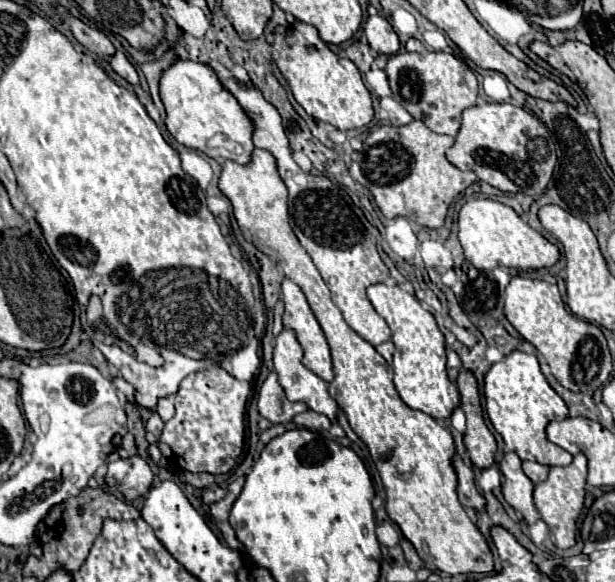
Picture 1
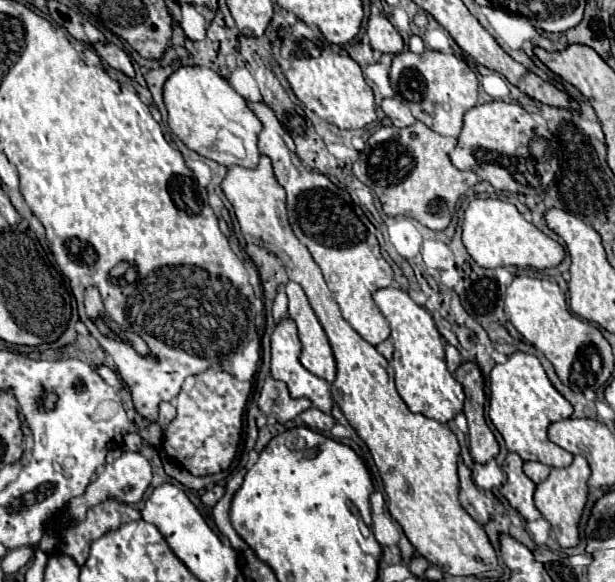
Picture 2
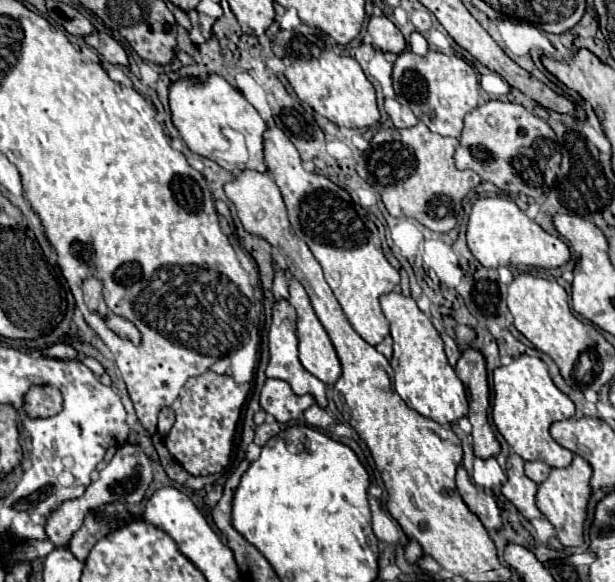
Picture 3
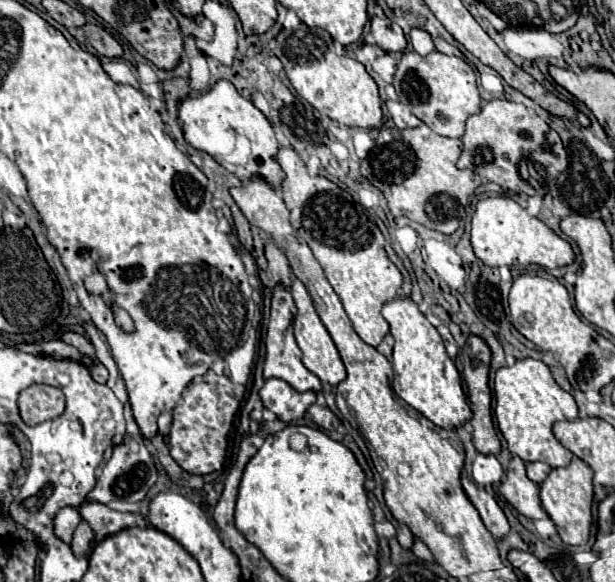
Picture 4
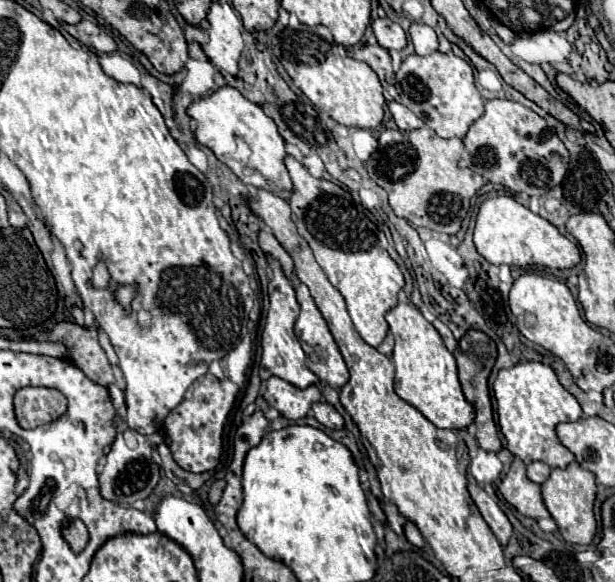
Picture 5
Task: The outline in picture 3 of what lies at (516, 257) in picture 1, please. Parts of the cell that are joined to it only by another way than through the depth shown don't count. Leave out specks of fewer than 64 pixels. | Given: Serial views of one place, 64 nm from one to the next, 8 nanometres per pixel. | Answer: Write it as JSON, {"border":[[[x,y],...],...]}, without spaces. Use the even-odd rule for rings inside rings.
{"border":[[[500,196],[478,198],[472,204],[472,212],[468,216],[466,226],[466,240],[470,252],[484,268],[520,266],[520,264],[536,268],[558,268],[570,260],[570,250],[560,238],[544,232],[512,200]]]}

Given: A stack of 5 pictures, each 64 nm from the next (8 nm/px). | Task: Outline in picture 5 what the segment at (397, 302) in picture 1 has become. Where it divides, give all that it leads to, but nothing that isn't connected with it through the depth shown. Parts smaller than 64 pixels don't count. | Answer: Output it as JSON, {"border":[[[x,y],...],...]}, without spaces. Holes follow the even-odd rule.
{"border":[[[398,302],[386,312],[386,322],[390,324],[390,332],[396,340],[392,354],[392,362],[396,366],[396,394],[404,402],[420,410],[434,426],[446,430],[466,430],[466,426],[474,422],[474,406],[462,394],[456,372],[456,360],[446,350],[436,328],[420,314],[414,304],[402,302]]]}

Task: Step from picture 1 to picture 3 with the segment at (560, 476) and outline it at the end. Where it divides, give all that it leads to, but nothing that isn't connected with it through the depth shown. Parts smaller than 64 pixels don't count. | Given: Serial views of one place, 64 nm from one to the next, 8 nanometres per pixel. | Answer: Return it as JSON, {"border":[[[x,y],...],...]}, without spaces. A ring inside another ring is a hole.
{"border":[[[574,456],[570,466],[552,468],[550,476],[542,484],[538,484],[536,506],[548,518],[548,522],[556,528],[556,534],[562,546],[580,546],[584,542],[582,530],[584,530],[586,506],[590,498],[590,476],[592,476],[590,464],[582,456]]]}

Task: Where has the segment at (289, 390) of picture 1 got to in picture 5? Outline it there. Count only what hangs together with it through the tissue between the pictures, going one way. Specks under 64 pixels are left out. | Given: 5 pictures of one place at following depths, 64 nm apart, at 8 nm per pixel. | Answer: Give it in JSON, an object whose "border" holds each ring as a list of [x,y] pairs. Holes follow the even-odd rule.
{"border":[[[268,256],[268,264],[274,272],[274,278],[268,286],[268,294],[270,294],[270,310],[267,312],[266,324],[261,333],[262,358],[260,362],[260,378],[268,380],[270,376],[282,376],[284,380],[288,380],[290,384],[298,386],[298,388],[308,388],[312,384],[318,384],[318,378],[312,370],[308,370],[306,366],[306,354],[300,346],[300,342],[294,338],[294,322],[298,316],[298,300],[294,298],[294,288],[290,286],[288,278],[282,274],[280,264]]]}

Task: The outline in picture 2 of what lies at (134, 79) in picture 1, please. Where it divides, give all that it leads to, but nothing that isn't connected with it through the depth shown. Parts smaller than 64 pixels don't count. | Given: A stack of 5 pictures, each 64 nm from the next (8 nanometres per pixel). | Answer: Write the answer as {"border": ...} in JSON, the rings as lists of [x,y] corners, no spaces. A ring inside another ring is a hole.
{"border":[[[106,42],[106,44],[96,44],[96,52],[114,70],[120,70],[126,76],[134,78],[134,66],[132,66],[132,62],[130,62],[130,58],[126,56],[124,50],[120,50],[118,46],[114,46],[112,42]]]}

